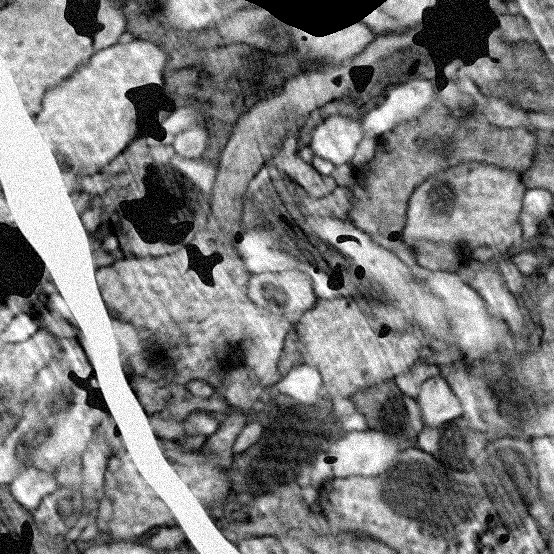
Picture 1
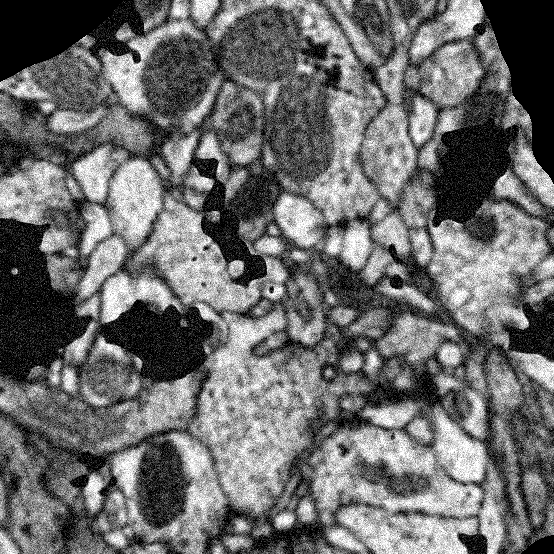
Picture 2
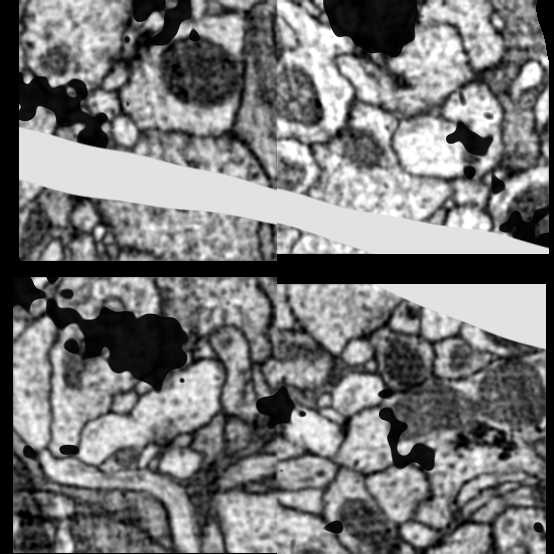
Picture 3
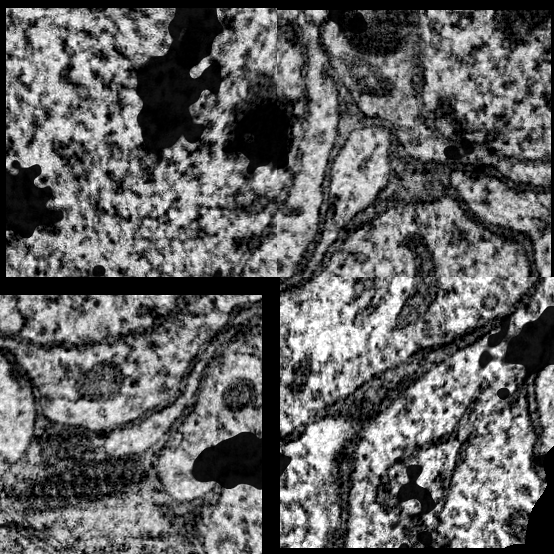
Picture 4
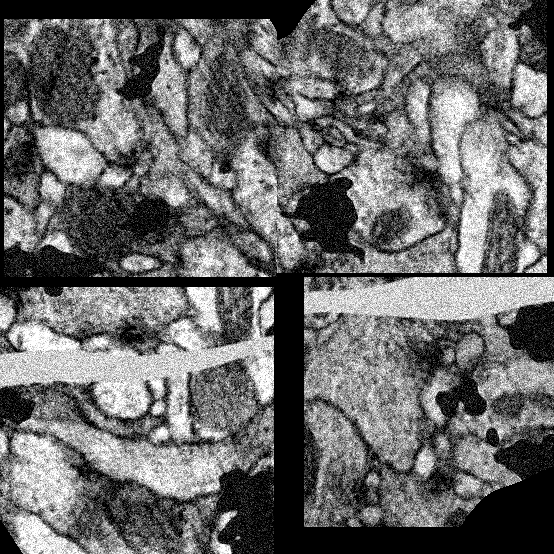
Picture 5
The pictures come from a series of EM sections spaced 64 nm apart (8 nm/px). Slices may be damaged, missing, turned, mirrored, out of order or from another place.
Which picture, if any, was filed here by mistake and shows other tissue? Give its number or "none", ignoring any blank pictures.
4

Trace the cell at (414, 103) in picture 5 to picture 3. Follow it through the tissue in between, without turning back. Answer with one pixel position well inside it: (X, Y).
(474, 105)

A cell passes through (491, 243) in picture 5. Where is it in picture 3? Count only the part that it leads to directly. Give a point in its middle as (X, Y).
(309, 98)

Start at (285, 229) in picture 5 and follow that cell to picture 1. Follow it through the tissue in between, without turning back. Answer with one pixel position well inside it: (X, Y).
(547, 123)

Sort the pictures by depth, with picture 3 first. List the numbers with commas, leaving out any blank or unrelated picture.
3, 2, 1, 5

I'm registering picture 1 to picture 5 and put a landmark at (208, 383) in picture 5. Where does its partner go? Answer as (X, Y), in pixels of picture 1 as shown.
(294, 203)

